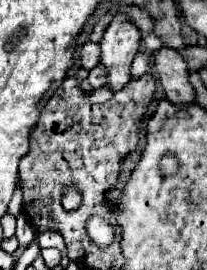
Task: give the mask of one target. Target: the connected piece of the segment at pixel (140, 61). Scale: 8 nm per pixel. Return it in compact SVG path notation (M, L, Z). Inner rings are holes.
M139 52L131 64L131 74L133 76L145 76L149 70L149 56L145 52Z

